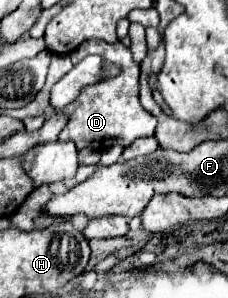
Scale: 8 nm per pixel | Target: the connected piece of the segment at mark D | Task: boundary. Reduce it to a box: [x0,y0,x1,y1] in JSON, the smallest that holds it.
[55,40,157,150]

